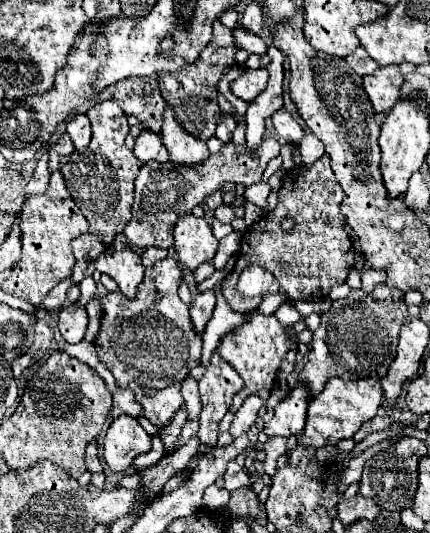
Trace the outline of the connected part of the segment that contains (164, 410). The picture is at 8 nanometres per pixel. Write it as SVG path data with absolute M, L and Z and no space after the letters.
M132 384L130 388L136 394L136 402L142 404L144 416L158 428L164 428L184 402L180 394L180 384L156 390L156 394L144 394L144 390L140 390L140 386L136 384Z

